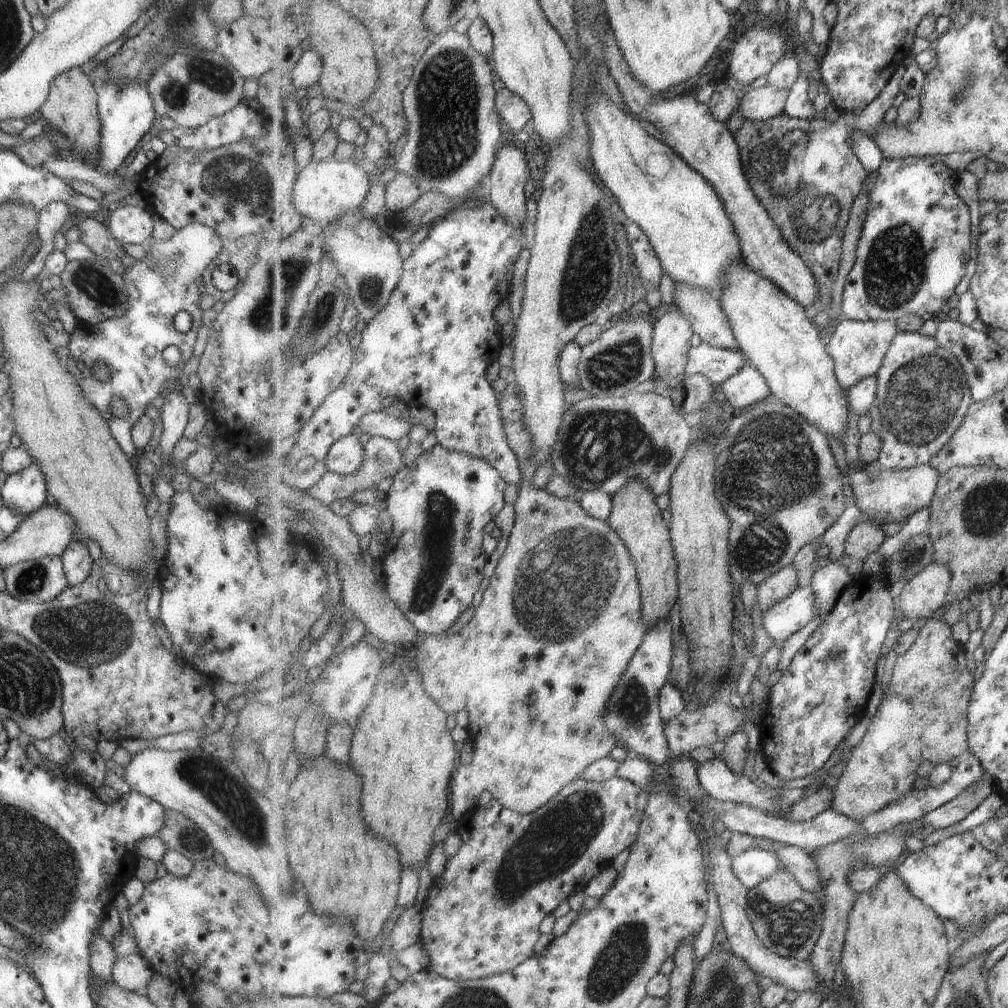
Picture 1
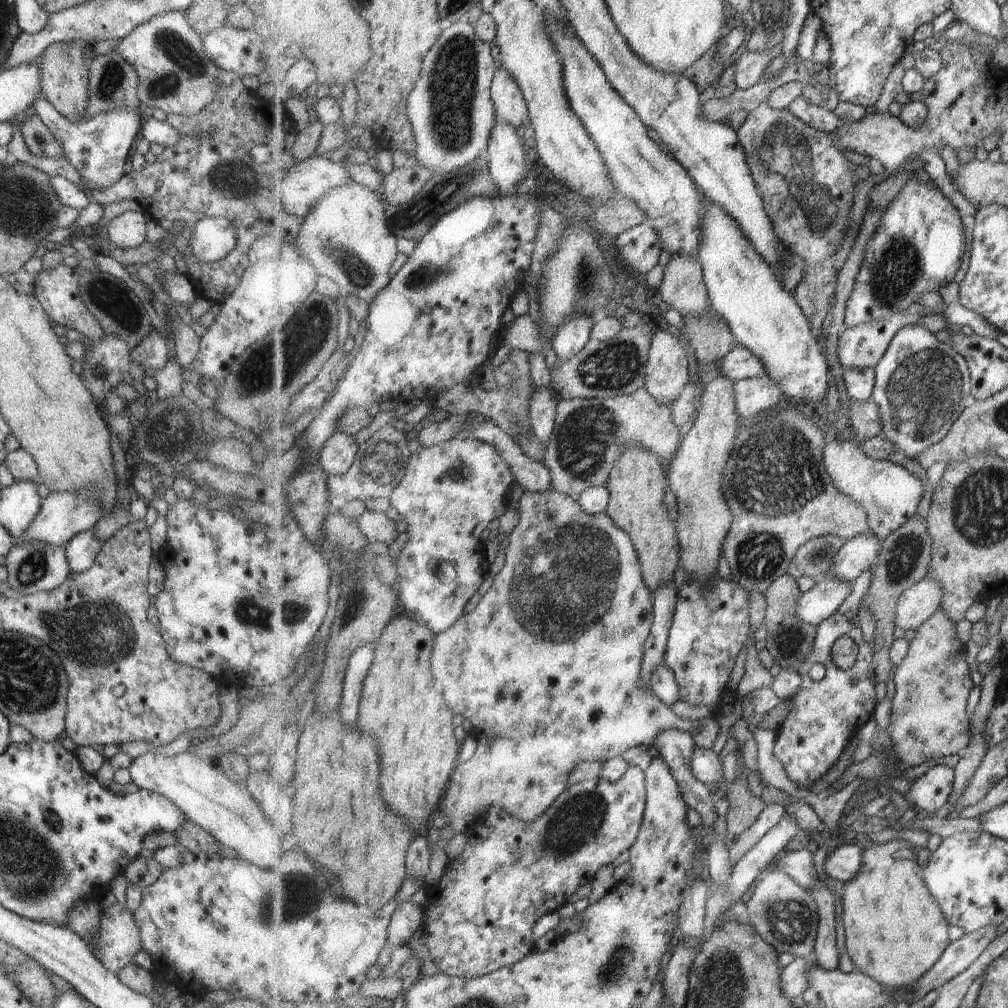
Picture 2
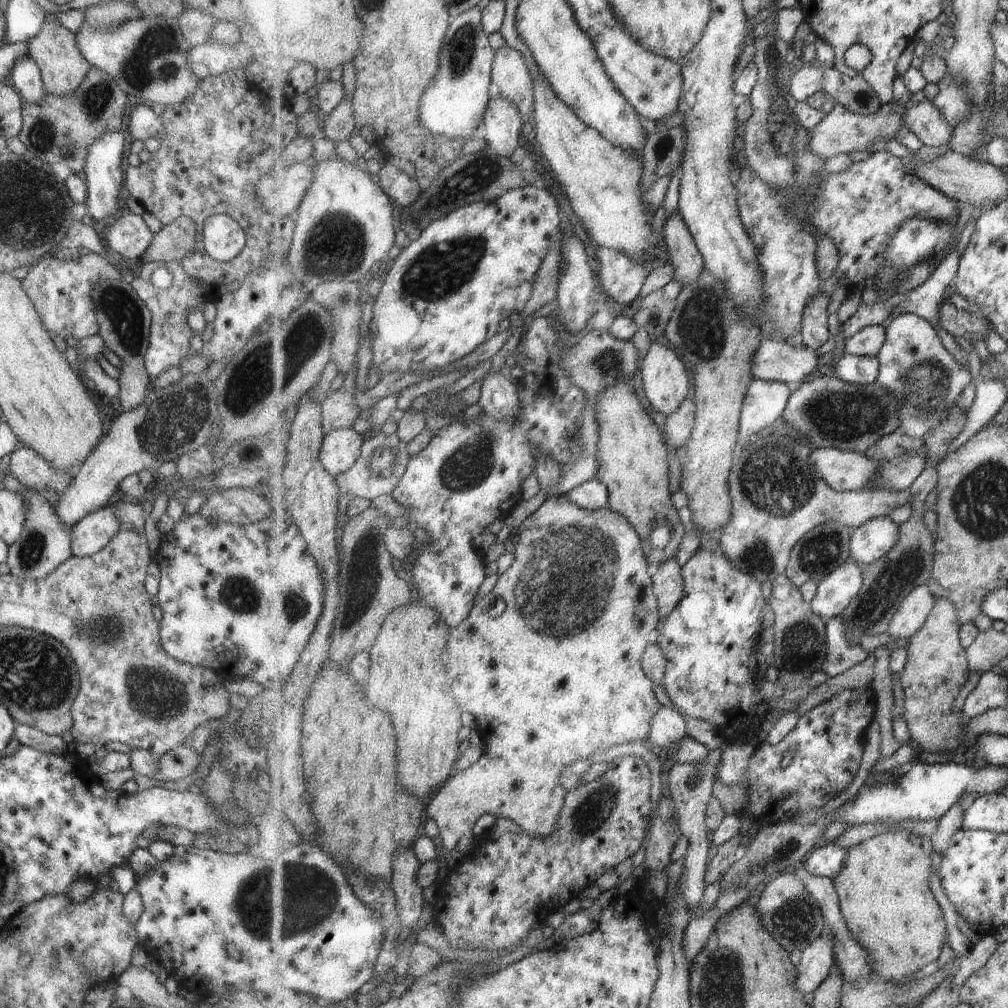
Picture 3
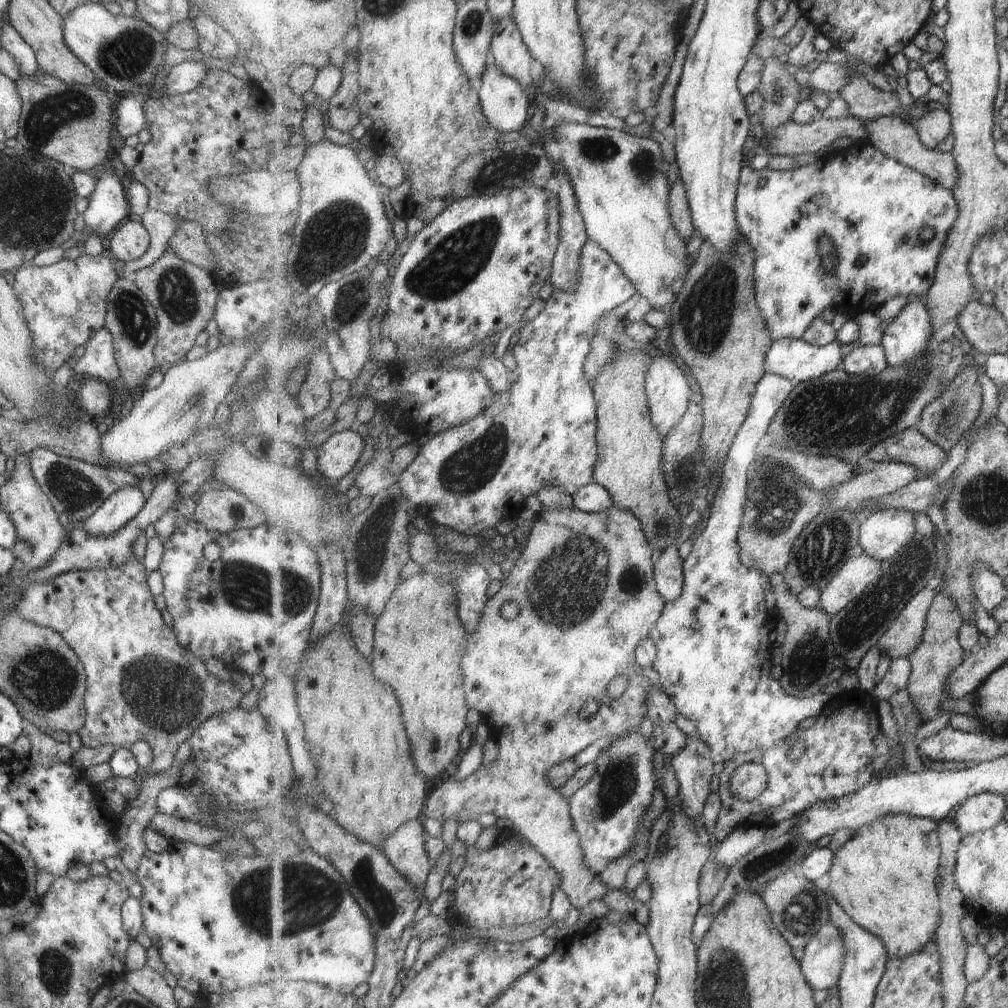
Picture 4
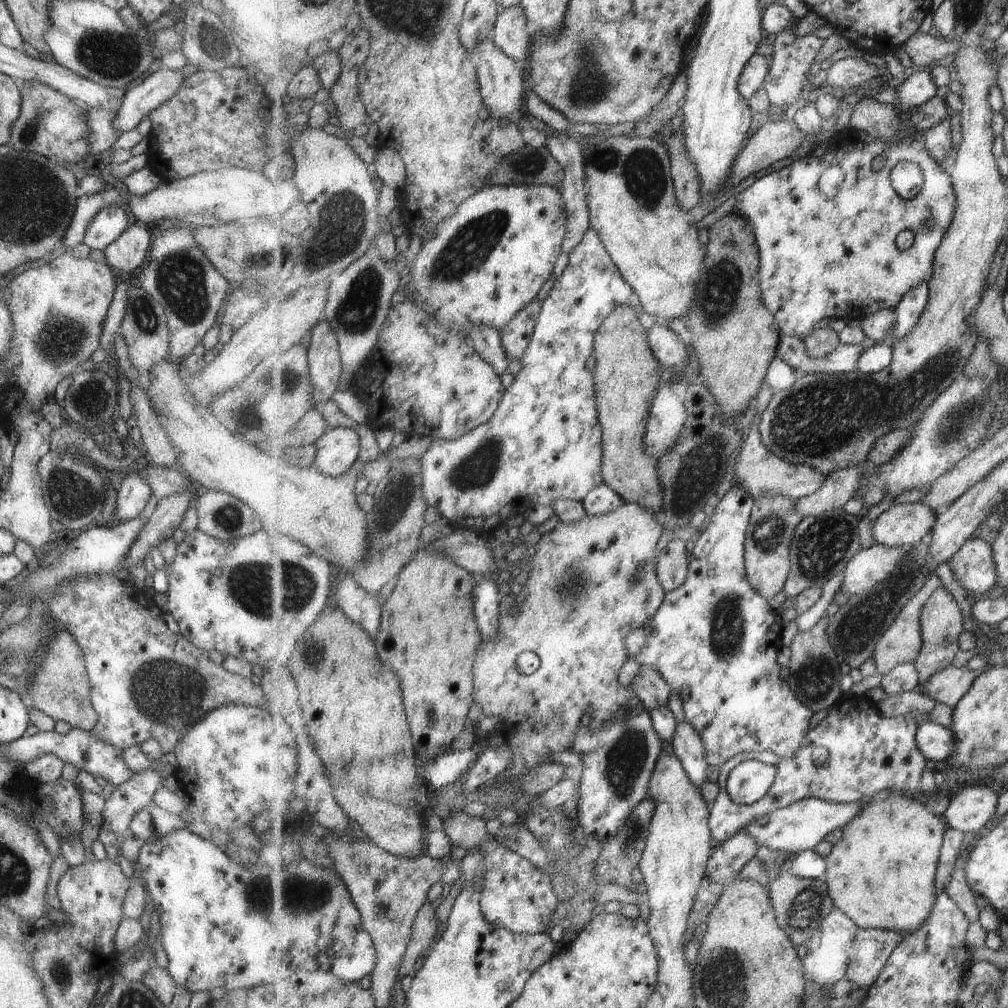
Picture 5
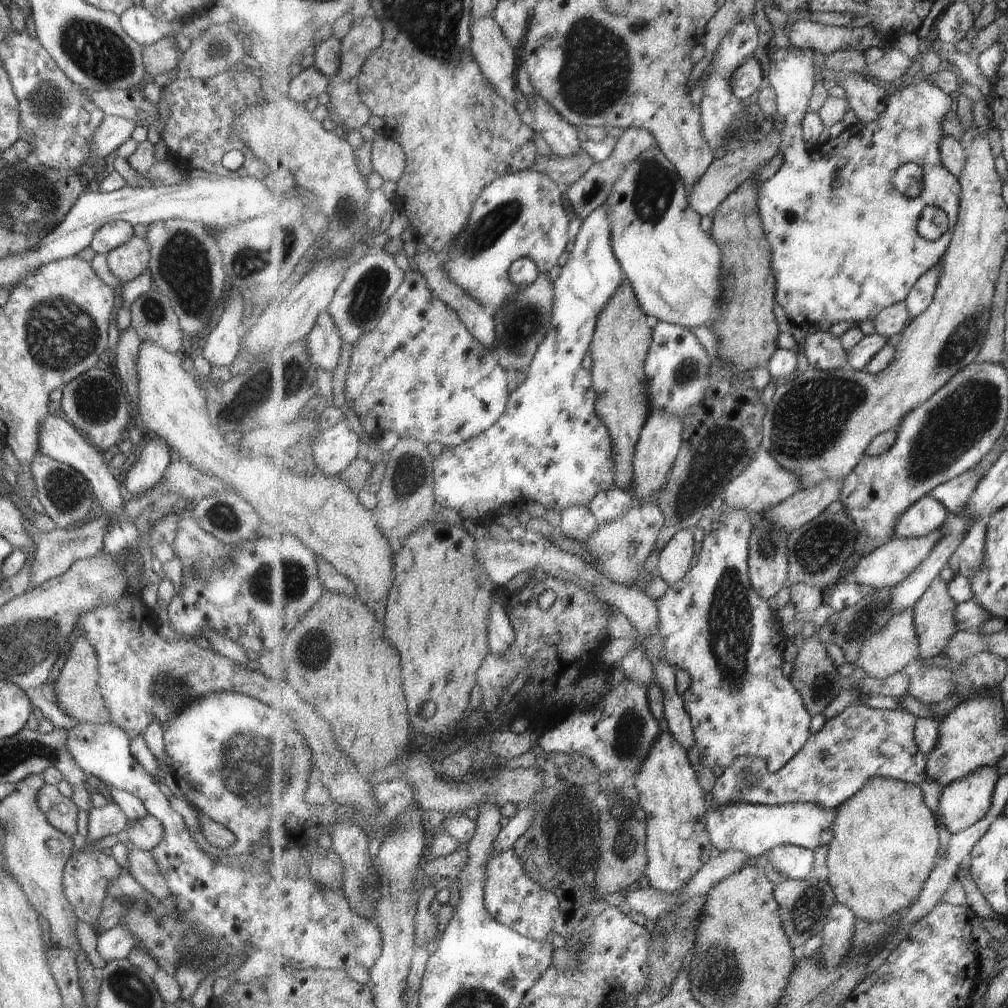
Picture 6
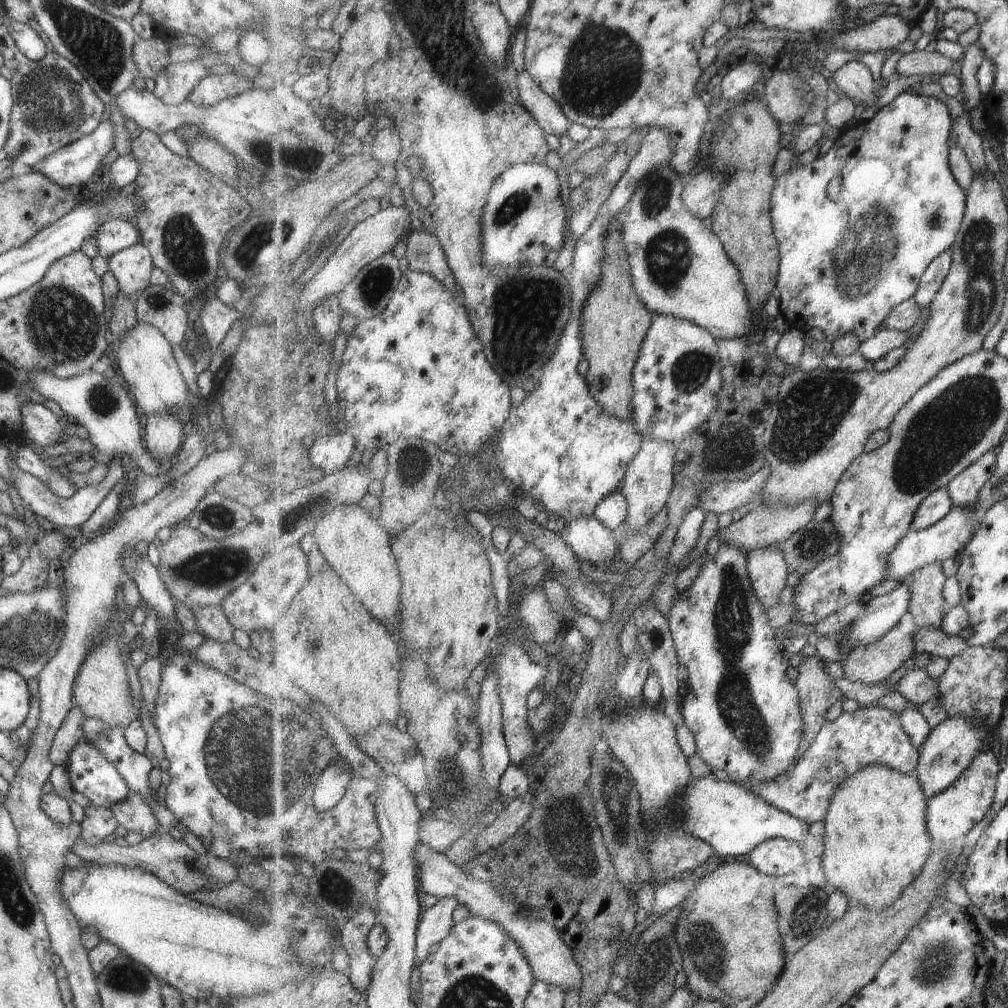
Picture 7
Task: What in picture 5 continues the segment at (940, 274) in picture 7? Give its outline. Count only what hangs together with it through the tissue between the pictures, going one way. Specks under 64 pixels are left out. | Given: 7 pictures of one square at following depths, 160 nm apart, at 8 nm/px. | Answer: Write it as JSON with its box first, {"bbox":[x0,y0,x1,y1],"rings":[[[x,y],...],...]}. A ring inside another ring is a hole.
{"bbox":[895,283,930,338],"rings":[[[923,283],[911,289],[896,306],[895,338],[906,334],[920,321],[930,301],[930,286]]]}

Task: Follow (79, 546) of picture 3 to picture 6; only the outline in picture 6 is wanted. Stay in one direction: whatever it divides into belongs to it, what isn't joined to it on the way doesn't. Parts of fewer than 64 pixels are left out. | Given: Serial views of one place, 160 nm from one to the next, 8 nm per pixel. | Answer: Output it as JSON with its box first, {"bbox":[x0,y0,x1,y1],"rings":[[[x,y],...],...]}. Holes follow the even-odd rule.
{"bbox":[123,435,171,497],"rings":[[[150,435],[139,456],[132,459],[123,488],[134,497],[156,485],[171,462],[169,451],[170,448],[163,439]]]}

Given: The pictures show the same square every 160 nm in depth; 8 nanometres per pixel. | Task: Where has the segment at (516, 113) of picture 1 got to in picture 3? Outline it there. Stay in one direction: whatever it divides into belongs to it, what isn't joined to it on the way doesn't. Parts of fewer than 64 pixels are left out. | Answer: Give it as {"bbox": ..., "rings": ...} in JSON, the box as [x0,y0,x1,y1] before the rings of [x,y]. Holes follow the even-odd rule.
{"bbox":[492,44,534,121],"rings":[[[504,44],[496,51],[492,78],[499,95],[514,102],[525,121],[533,121],[534,80],[523,54]]]}

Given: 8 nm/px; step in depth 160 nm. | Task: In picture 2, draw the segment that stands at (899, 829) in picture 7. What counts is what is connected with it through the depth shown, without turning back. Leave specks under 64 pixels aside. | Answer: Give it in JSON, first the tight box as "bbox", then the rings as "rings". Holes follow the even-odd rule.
{"bbox":[842,839,951,992],"rings":[[[893,839],[886,843],[875,843],[868,849],[865,849],[862,854],[862,865],[850,881],[844,882],[844,892],[842,898],[843,902],[843,925],[846,935],[846,948],[847,954],[853,964],[855,964],[855,970],[861,970],[861,972],[874,978],[877,982],[880,982],[885,988],[889,988],[891,992],[902,991],[909,985],[915,985],[916,982],[937,964],[939,958],[943,956],[947,948],[951,944],[949,940],[949,926],[950,923],[947,917],[943,914],[942,908],[936,901],[936,898],[931,894],[930,888],[927,886],[926,880],[919,874],[919,864],[915,858],[903,858],[905,854],[913,854],[913,852],[907,852],[907,846],[913,846],[911,842],[907,842],[903,839]]]}

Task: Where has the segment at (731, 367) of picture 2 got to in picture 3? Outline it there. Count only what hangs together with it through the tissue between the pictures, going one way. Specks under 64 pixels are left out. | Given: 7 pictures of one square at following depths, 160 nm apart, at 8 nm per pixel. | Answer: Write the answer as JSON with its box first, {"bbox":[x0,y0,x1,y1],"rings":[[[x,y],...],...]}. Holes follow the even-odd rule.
{"bbox":[754,339,827,384],"rings":[[[763,339],[754,356],[754,378],[787,384],[803,383],[825,359],[827,357],[817,356],[803,341]]]}

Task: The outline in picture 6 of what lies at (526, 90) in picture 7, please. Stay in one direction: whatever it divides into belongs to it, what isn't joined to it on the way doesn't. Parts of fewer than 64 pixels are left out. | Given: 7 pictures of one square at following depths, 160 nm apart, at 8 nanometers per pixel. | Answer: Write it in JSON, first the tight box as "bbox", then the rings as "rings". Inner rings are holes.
{"bbox":[527,94,583,157],"rings":[[[535,94],[527,98],[527,104],[534,114],[534,131],[549,144],[556,155],[570,157],[583,150],[577,138],[578,128],[567,122],[551,103]]]}

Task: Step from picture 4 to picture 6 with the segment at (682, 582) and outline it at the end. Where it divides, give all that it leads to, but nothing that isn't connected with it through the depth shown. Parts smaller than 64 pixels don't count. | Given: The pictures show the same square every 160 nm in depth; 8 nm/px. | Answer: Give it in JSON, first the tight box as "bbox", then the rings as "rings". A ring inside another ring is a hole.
{"bbox":[656,528,695,586],"rings":[[[693,528],[680,529],[660,552],[656,570],[669,586],[675,586],[689,574],[694,566],[693,558],[695,558]]]}

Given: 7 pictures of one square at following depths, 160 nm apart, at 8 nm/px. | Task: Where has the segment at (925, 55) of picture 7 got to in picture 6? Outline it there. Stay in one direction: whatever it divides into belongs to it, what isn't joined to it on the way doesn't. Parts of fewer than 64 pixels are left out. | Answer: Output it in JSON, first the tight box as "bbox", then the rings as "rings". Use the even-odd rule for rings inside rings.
{"bbox":[866,47,913,82],"rings":[[[895,47],[887,49],[886,54],[873,64],[866,64],[868,75],[878,80],[894,82],[913,66],[913,59]]]}

